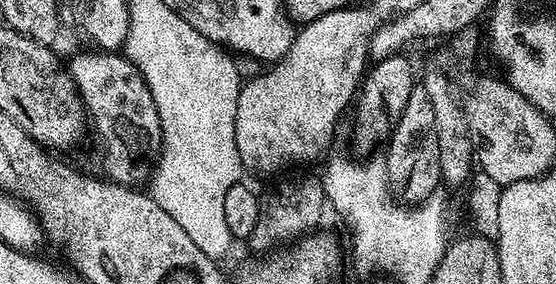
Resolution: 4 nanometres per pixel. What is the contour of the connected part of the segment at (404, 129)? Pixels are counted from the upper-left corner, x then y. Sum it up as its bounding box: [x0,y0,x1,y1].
[386,84,442,206]

